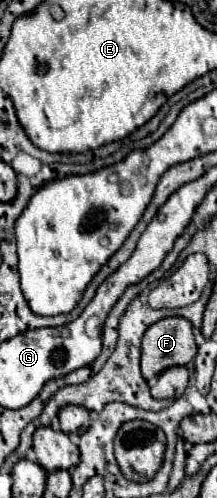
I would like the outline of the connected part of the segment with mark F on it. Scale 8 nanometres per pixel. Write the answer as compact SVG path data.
M168 317L150 325L142 339L142 377L150 381L170 367L184 367L196 357L192 325L184 317Z

